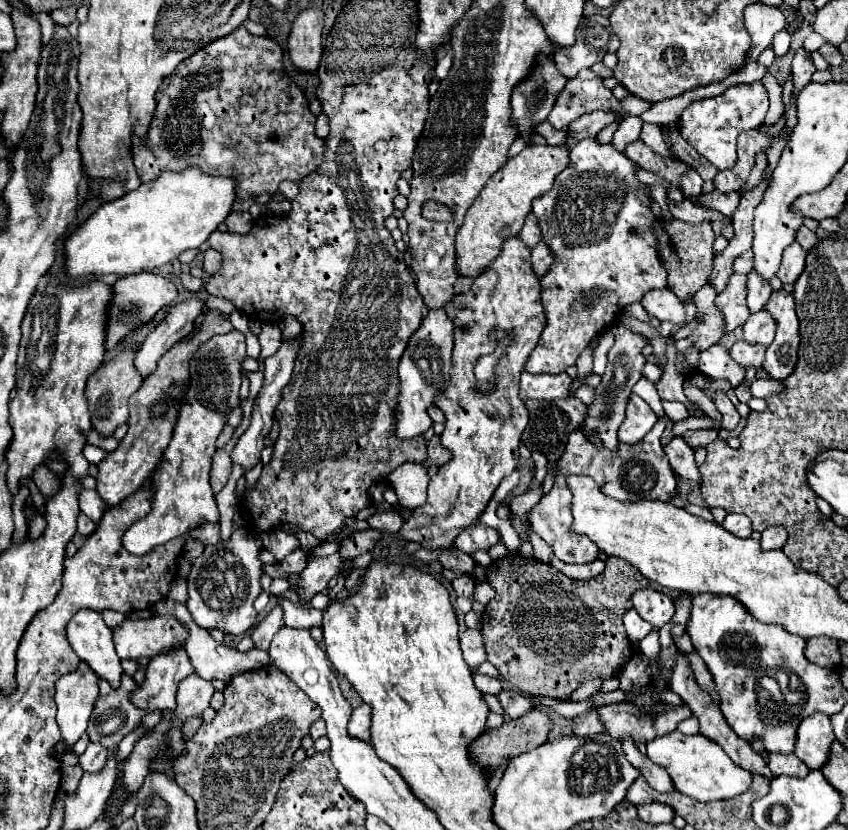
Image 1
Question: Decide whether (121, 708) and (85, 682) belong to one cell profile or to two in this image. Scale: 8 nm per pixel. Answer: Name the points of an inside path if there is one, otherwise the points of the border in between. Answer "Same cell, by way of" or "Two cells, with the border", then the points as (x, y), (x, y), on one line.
Two cells, with the border (86, 734), (86, 730), (88, 729), (88, 722), (94, 709), (95, 701), (98, 699), (99, 696), (98, 682), (100, 681), (100, 679)

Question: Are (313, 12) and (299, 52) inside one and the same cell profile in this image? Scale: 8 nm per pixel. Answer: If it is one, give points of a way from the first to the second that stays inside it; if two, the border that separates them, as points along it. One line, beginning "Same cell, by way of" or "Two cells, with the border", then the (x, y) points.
Same cell, by way of (300, 41)

